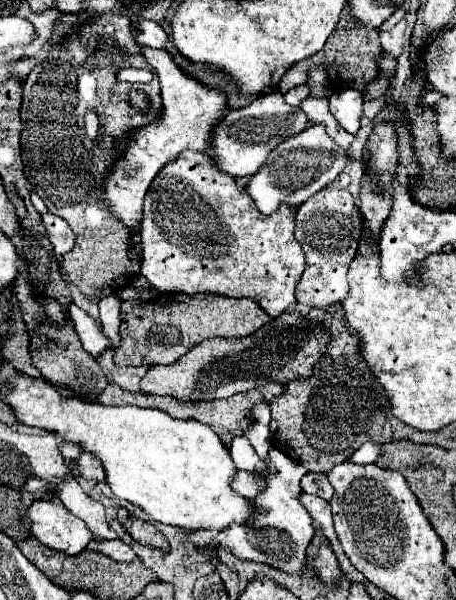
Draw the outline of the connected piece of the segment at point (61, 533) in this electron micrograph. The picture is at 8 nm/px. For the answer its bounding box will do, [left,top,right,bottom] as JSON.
[26,500,94,556]

